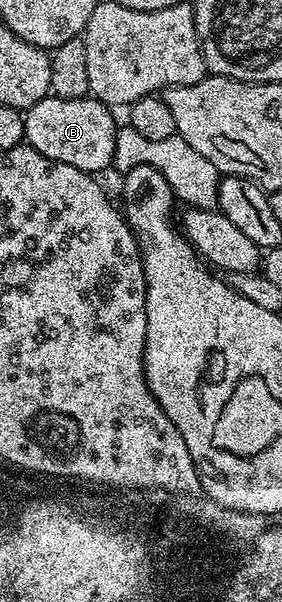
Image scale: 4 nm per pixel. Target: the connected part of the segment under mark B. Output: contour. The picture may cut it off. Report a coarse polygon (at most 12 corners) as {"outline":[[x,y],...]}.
{"outline":[[90,95],[42,97],[26,110],[26,144],[99,175],[117,124]]}

